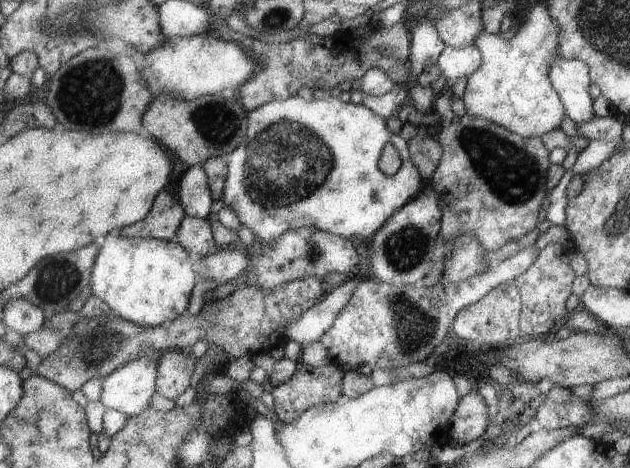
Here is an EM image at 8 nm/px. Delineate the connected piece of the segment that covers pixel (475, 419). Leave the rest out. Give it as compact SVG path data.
M479 393L465 395L450 420L449 429L452 438L460 445L465 446L471 440L481 438L489 431L489 406Z

